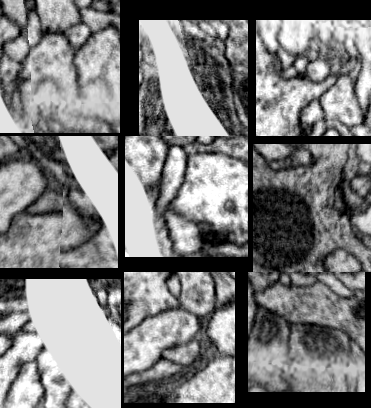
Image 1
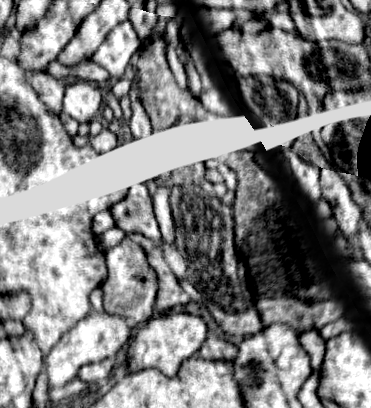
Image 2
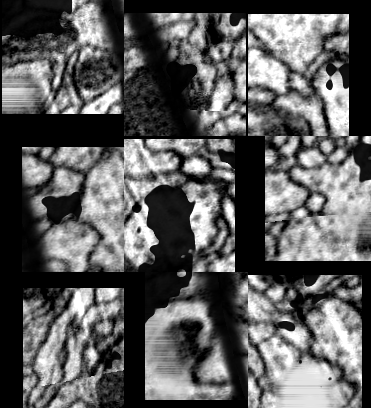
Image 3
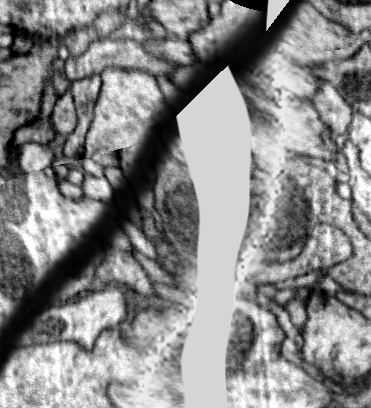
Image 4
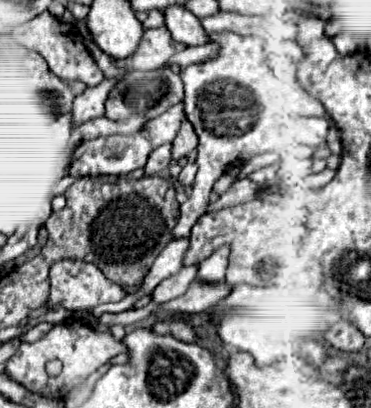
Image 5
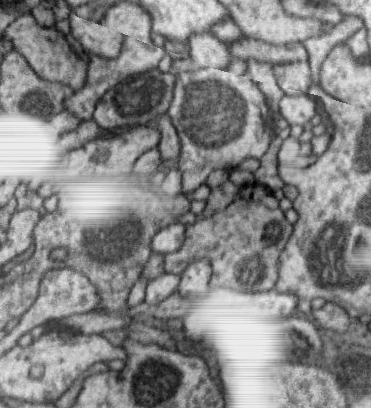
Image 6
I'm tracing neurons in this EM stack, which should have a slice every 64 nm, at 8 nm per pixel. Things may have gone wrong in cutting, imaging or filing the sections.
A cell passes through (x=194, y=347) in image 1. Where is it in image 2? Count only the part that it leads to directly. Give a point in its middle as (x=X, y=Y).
(x=93, y=374)

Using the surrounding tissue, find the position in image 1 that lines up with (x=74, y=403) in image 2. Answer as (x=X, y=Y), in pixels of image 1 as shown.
(x=149, y=384)

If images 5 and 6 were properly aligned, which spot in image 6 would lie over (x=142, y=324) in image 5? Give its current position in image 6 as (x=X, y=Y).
(x=127, y=328)

